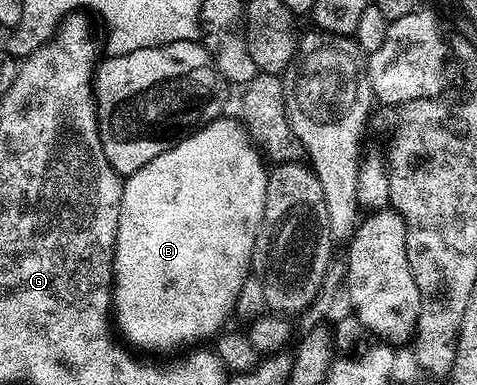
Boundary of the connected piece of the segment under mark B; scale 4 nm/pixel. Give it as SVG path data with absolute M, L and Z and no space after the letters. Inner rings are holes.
M239 119L211 120L209 124L191 132L184 140L179 140L170 150L158 154L142 170L138 170L133 176L124 180L124 193L120 204L120 217L118 218L118 230L116 231L116 262L114 265L114 320L119 331L124 331L123 339L133 345L141 344L144 348L174 348L178 344L192 346L204 339L215 337L225 327L224 324L236 310L238 290L242 290L242 282L250 274L252 266L252 251L256 245L256 235L260 233L262 214L266 206L266 182L268 181L269 169L264 168L265 161L252 137L248 135L247 128Z

